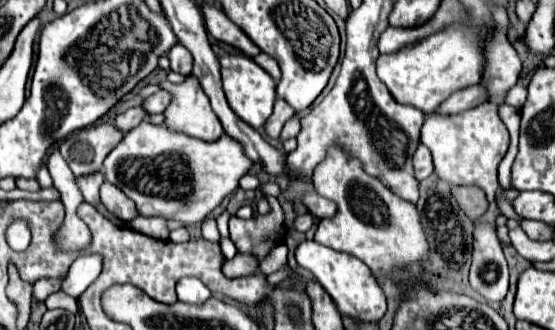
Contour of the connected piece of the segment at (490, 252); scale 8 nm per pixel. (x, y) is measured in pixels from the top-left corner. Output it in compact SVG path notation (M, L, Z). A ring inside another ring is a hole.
M476 224L470 286L486 302L502 302L508 292L508 266L490 224Z

